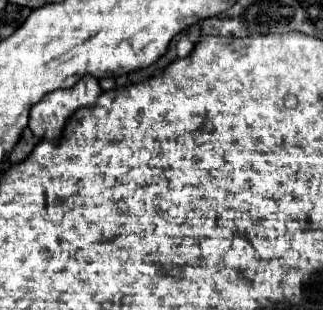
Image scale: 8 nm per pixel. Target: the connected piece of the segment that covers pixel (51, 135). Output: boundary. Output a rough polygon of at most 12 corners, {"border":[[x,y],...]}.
{"border":[[85,75],[75,87],[45,95],[31,107],[37,139],[59,139],[65,121],[101,95]]}

